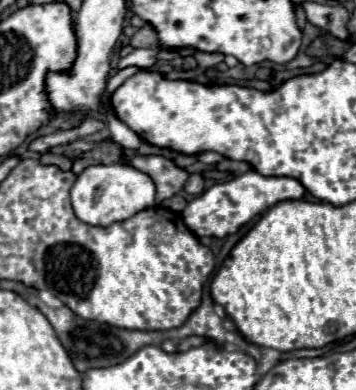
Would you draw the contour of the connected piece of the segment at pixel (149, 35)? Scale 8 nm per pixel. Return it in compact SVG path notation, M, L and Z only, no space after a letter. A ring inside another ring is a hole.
M151 26L139 28L129 40L129 44L133 48L151 48L151 46L155 46L155 42L157 42L157 38L155 38L155 30Z

